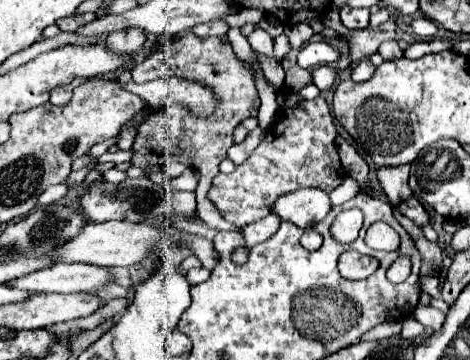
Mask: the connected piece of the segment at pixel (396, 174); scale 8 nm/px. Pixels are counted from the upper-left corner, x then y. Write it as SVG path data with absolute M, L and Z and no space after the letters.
M409 166L403 168L379 168L377 170L377 178L383 186L383 192L387 194L393 210L399 212L399 206L413 196L411 188L407 186L407 178L409 178Z

